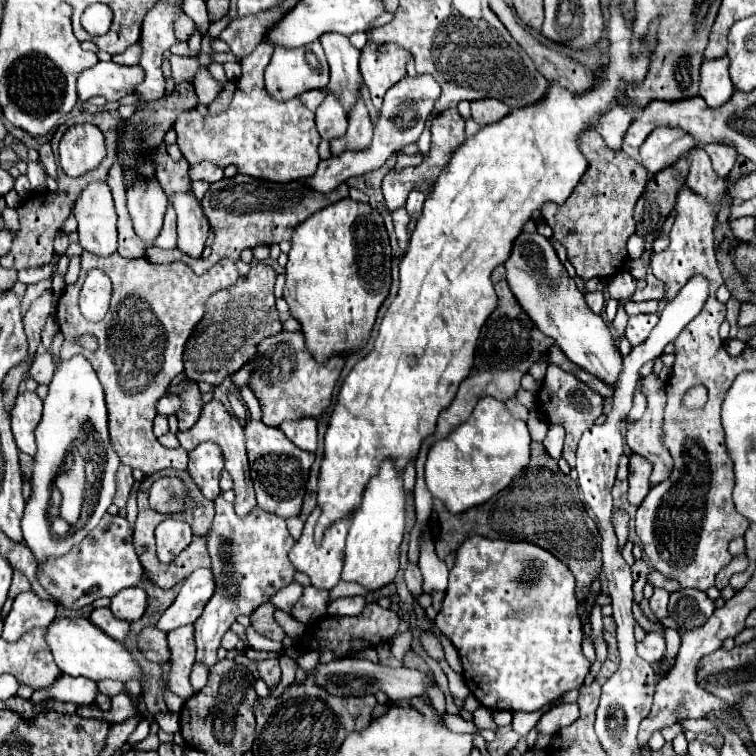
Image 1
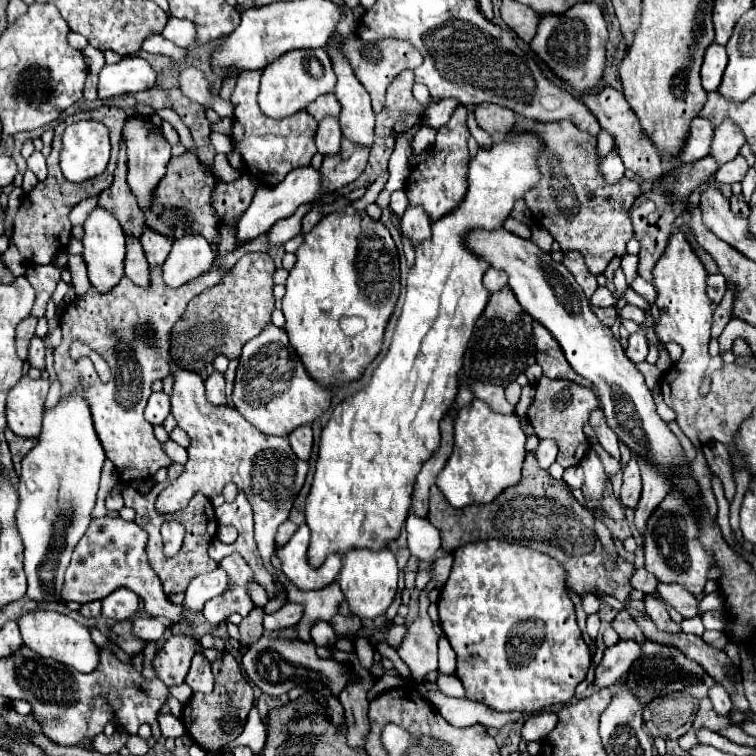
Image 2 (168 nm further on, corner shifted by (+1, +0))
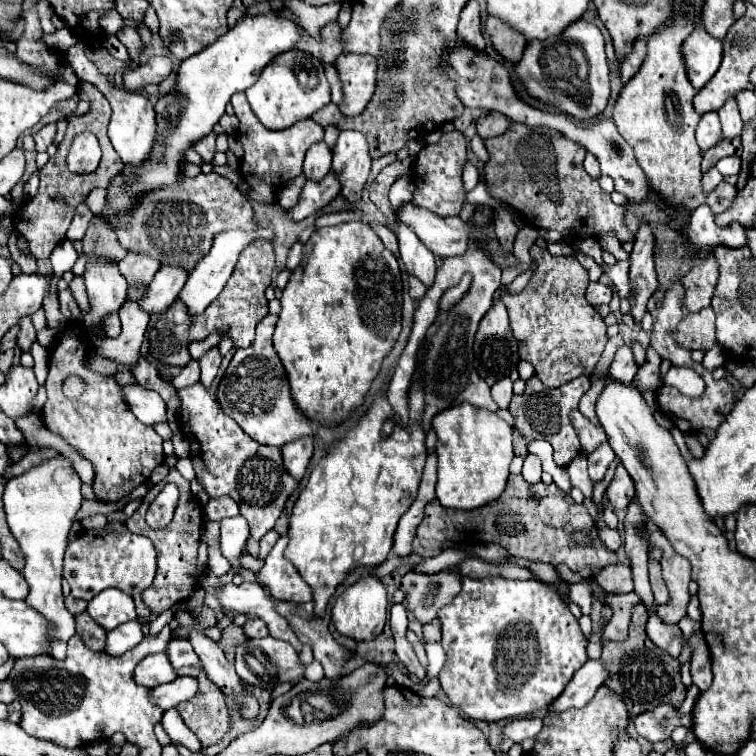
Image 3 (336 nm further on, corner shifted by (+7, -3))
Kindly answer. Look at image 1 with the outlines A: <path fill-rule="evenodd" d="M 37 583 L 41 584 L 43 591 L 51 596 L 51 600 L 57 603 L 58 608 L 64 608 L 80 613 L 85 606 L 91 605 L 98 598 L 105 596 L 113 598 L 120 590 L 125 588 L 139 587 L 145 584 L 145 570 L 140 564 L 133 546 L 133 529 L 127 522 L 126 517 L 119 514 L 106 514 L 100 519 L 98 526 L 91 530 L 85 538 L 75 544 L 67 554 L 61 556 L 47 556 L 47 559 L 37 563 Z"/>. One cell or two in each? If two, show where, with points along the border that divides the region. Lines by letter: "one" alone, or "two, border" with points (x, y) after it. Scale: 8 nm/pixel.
A: one

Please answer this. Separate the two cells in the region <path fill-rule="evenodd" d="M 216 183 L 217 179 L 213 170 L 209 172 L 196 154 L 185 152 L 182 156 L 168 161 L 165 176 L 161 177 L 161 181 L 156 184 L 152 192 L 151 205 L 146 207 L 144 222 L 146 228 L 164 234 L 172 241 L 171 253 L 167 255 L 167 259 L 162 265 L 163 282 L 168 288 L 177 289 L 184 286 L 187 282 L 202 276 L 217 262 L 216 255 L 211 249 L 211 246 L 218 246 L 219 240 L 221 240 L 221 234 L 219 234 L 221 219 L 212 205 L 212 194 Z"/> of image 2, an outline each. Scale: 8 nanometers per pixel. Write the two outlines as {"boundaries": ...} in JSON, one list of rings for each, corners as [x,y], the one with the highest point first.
{"boundaries":[[[[185,152],[182,156],[170,159],[165,176],[161,177],[152,192],[151,205],[146,207],[146,228],[164,234],[171,241],[186,234],[200,234],[207,239],[210,246],[218,246],[221,240],[221,219],[212,205],[216,183],[213,170],[209,172],[196,154]]],[[[186,234],[172,241],[172,250],[162,265],[162,278],[168,288],[180,288],[202,276],[217,262],[207,239],[200,234]]]]}

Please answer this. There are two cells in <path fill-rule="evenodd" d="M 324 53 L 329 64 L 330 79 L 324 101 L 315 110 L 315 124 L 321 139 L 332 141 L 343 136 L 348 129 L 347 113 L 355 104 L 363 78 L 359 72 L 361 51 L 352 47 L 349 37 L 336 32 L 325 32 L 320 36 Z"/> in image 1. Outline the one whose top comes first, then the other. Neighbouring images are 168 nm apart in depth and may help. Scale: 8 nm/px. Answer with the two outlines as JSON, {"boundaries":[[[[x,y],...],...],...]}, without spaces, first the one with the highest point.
{"boundaries":[[[[325,32],[319,41],[329,64],[330,79],[326,92],[337,94],[343,108],[349,113],[360,95],[363,82],[359,72],[361,51],[352,47],[349,37],[336,32]]],[[[325,93],[324,101],[315,110],[315,124],[321,139],[332,141],[346,133],[347,112],[337,94]]]]}

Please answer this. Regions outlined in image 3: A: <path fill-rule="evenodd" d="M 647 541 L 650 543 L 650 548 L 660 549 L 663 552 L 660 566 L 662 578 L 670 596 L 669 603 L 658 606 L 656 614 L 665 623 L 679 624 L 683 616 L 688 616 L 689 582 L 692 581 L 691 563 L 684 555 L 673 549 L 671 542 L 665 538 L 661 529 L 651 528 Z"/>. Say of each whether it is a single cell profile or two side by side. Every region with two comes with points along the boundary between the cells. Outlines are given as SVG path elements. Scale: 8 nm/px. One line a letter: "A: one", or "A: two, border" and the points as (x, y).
A: one

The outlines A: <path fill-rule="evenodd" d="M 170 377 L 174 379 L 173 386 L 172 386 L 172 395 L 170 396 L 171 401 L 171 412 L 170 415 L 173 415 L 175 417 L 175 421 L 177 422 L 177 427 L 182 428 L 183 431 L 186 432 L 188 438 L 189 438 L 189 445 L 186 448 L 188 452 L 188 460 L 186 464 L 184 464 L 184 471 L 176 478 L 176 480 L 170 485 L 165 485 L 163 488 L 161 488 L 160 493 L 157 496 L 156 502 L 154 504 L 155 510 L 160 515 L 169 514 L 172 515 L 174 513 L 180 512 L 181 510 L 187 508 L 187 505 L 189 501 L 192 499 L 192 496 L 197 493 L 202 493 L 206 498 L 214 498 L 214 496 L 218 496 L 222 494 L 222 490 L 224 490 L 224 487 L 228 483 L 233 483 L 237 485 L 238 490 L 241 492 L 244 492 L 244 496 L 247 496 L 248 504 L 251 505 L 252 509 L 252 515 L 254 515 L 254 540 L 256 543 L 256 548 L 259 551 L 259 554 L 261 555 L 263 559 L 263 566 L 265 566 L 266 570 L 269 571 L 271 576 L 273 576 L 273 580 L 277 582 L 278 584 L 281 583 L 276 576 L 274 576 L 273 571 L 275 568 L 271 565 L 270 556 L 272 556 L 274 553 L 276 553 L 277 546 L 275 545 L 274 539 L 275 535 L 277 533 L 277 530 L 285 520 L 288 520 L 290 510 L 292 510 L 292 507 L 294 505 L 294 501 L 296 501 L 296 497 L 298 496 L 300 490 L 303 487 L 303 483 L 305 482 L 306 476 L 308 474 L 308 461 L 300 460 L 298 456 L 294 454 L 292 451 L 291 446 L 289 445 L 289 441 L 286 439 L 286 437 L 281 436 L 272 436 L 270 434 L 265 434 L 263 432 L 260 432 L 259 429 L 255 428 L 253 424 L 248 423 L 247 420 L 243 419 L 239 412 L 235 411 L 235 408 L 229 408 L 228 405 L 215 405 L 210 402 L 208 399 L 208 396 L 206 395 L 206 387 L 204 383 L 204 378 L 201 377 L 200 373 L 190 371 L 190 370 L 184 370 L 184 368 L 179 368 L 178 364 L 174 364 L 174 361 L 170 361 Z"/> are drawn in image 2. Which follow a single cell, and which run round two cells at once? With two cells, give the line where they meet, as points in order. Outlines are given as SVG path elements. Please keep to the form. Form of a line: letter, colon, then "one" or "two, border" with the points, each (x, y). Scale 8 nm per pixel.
A: one

